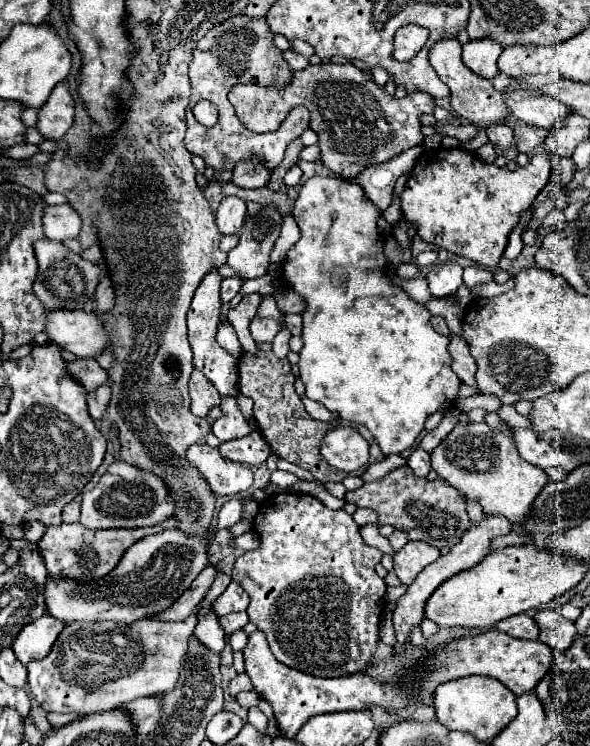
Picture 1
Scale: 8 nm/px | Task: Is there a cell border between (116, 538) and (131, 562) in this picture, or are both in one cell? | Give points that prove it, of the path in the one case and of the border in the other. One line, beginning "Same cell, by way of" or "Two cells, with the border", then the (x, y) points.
Two cells, with the border (79, 582), (94, 582), (106, 577), (106, 575), (114, 571), (124, 553), (136, 541), (140, 541), (140, 539), (148, 535), (174, 528)

